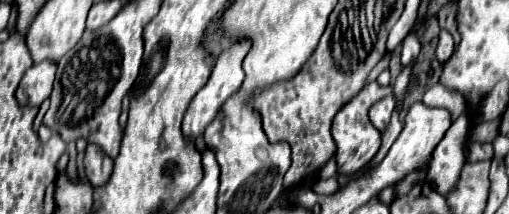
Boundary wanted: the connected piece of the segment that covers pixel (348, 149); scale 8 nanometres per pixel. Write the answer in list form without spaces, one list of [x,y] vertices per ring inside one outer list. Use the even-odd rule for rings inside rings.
[[[370,82],[364,90],[360,90],[360,94],[356,94],[344,108],[340,108],[340,112],[336,114],[334,122],[332,122],[332,136],[336,142],[336,164],[340,166],[338,172],[342,174],[356,174],[360,170],[364,170],[364,166],[376,156],[378,148],[380,148],[380,138],[382,134],[372,126],[372,122],[368,120],[368,108],[378,102],[381,98],[392,94],[393,87],[380,86],[378,82]]]

